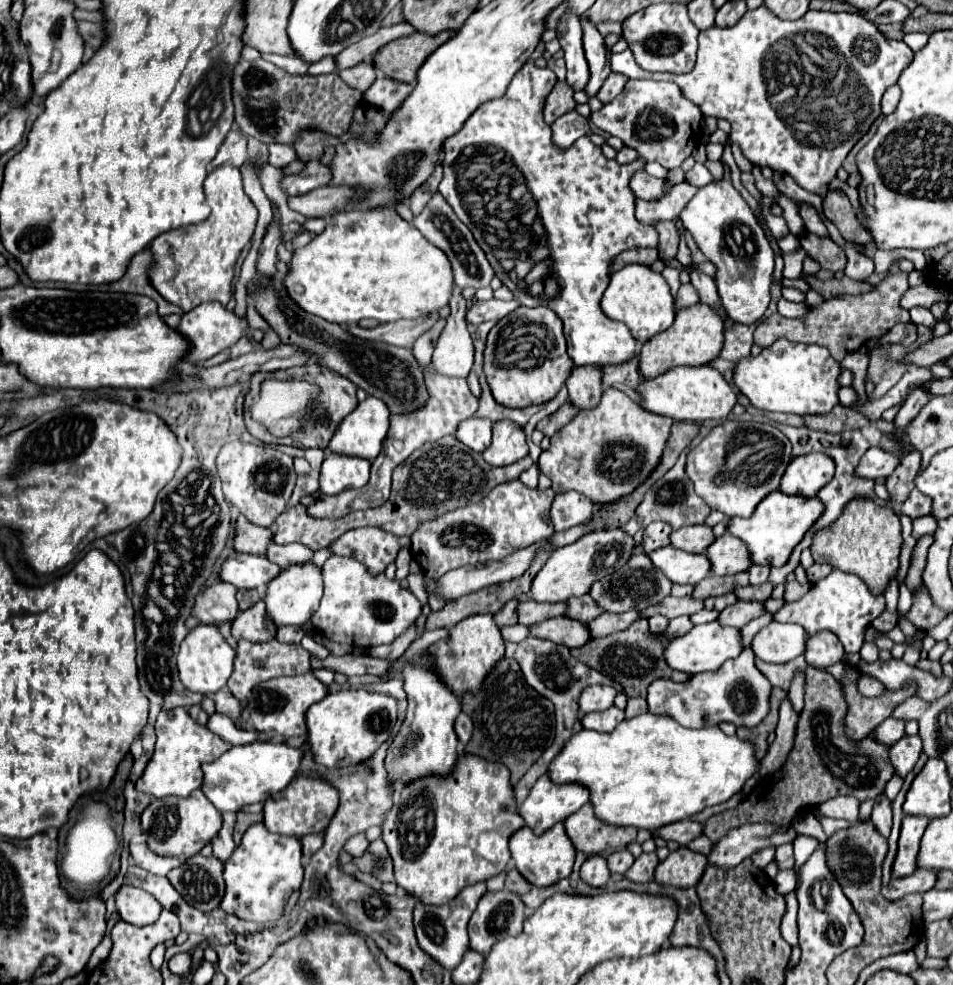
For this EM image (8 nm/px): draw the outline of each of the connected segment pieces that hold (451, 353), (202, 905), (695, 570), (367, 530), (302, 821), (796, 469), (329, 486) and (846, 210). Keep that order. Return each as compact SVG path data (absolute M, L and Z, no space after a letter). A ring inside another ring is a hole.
M455 287L449 301L451 315L433 353L435 371L447 377L467 377L473 365L473 347L465 323L465 305L467 303L461 297L461 289Z
M201 853L189 857L177 869L171 869L167 879L179 895L199 911L213 911L219 907L225 893L223 863L215 857L203 857Z
M671 545L651 551L649 559L673 583L697 585L703 577L709 575L709 561L705 555L687 553L687 551L675 549Z
M361 527L347 531L329 548L333 555L359 559L367 571L371 571L371 575L379 575L389 563L395 561L399 549L407 545L411 545L409 537L395 537L377 527Z
M299 775L287 785L287 791L279 791L279 795L271 795L271 799L265 801L263 823L271 833L279 833L279 835L305 837L309 833L323 833L337 805L339 805L339 793L325 779Z
M807 453L789 463L779 489L789 495L815 497L833 479L833 473L835 463L831 457L825 453Z
M327 455L321 465L319 489L323 495L339 495L345 489L359 489L369 479L371 463L347 455Z
M833 189L827 193L827 197L823 199L823 211L825 211L825 217L837 225L845 241L861 243L861 245L873 243L871 233L855 217L851 201L843 189Z

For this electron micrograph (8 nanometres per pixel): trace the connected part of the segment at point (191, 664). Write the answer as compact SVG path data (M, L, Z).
M197 625L193 631L189 631L189 635L181 643L181 649L177 655L179 679L189 691L203 693L203 695L215 693L227 685L227 679L231 677L231 671L233 671L233 659L235 659L235 651L221 637L217 627Z

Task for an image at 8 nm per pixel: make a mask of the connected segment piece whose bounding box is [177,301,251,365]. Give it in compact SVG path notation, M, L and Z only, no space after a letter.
M215 301L201 303L199 307L195 307L189 313L185 313L183 319L181 319L181 325L177 327L177 331L183 333L191 341L191 355L187 355L187 361L197 363L197 365L207 361L209 357L229 349L231 345L235 345L249 329L251 327L249 327L247 317L235 315L235 311L223 307L221 303L215 303Z

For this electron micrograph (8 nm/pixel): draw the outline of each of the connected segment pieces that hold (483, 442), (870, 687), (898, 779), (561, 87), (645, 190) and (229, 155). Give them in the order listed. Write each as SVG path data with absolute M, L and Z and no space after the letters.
M471 417L463 423L459 423L457 431L455 431L455 437L471 447L473 451L481 453L485 447L489 447L491 443L491 425L493 421L491 419L479 419L479 417Z
M859 673L859 677L857 677L857 691L861 695L865 695L865 697L875 697L875 695L883 693L883 685L875 677Z
M893 775L893 777L889 779L887 787L885 787L885 795L887 795L887 797L893 801L893 799L895 799L895 795L899 793L901 785L903 785L903 777L901 777L901 775Z
M557 81L557 85L553 87L551 95L547 97L547 103L545 103L545 121L547 123L553 123L559 115L571 111L577 107L577 101L573 99L573 89L567 87L567 81Z
M645 171L633 175L631 179L631 189L633 193L639 197L639 199L645 199L645 201L655 201L655 199L661 199L663 193L665 193L665 187L667 187L667 181L665 179L657 179L657 177L651 177L647 175Z
M233 127L229 131L229 135L225 137L223 145L219 147L217 157L211 161L211 167L219 167L223 163L233 163L237 167L241 167L247 159L247 139L245 135L239 131L239 127Z

